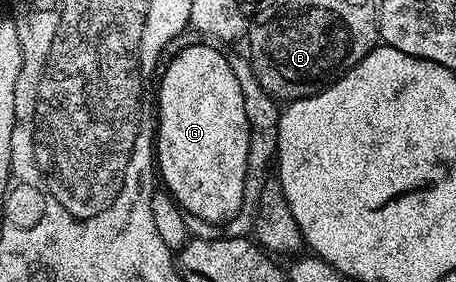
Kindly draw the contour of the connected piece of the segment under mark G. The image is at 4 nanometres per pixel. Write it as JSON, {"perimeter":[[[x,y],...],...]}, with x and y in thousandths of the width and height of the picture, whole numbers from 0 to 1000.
{"perimeter":[[[447,156],[456,163],[412,163],[406,177],[395,177],[386,191],[386,206],[377,206],[368,220],[368,238],[357,238],[355,259],[346,277],[346,443],[338,461],[338,560],[346,578],[346,617],[360,628],[366,684],[375,688],[395,727],[406,762],[419,766],[423,777],[441,773],[447,787],[478,787],[478,794],[500,791],[509,770],[522,759],[531,738],[533,642],[539,638],[542,603],[542,525],[548,511],[548,468],[544,465],[544,433],[539,418],[537,372],[533,365],[529,301],[513,270],[513,252],[500,223],[502,195],[489,188],[482,174],[465,156]]]}

